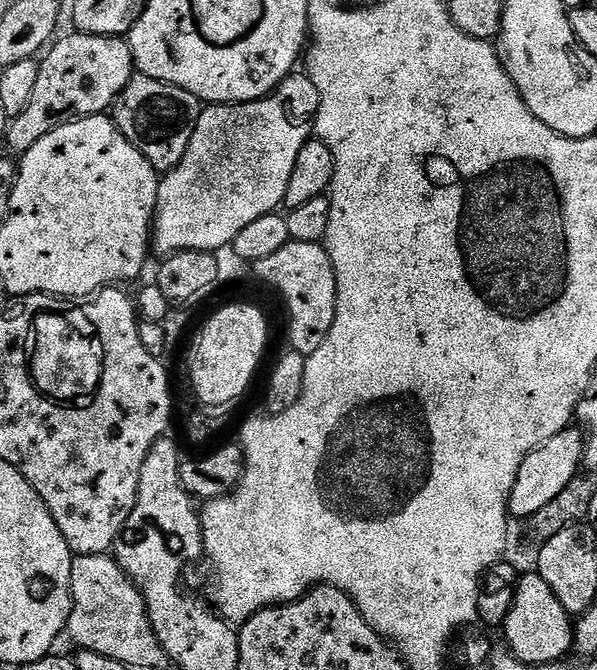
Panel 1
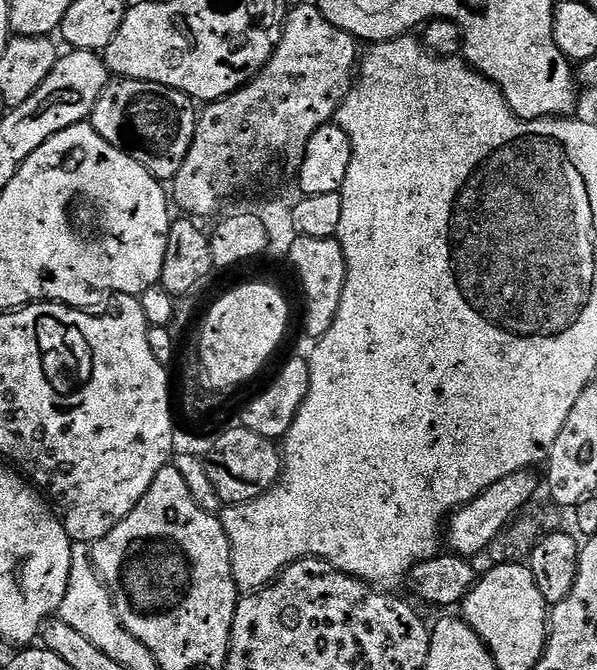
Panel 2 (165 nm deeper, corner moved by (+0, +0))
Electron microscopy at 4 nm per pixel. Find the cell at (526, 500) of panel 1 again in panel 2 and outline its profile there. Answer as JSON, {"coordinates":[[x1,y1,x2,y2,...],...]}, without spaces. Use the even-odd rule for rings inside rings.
{"coordinates":[[525,470,506,474,502,482,494,482,482,493,476,496,468,504,461,504,456,511,452,513,446,524,446,544,448,544,453,553,465,558,473,558,485,551,492,539,510,523,513,518,520,515,521,511,533,503,532,495,536,492,535,471]]}

